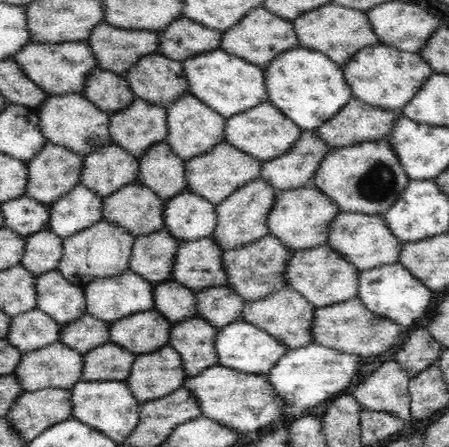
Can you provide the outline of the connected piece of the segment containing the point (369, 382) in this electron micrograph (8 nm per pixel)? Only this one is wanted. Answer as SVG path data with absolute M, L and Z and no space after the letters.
M394 358L386 360L351 388L364 409L384 411L413 422L410 412L409 376Z

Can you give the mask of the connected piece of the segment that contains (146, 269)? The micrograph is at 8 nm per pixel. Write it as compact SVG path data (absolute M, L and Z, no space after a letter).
M165 228L137 235L133 240L129 269L154 284L170 280L179 241Z

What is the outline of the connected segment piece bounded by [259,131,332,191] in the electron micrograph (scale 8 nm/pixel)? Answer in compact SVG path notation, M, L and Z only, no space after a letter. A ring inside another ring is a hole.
M302 131L284 154L261 161L260 178L279 191L312 185L319 162L331 150L315 131Z

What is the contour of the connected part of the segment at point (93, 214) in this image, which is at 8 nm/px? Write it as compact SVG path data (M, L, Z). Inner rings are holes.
M83 185L48 204L48 228L60 237L76 234L103 220L102 199Z

